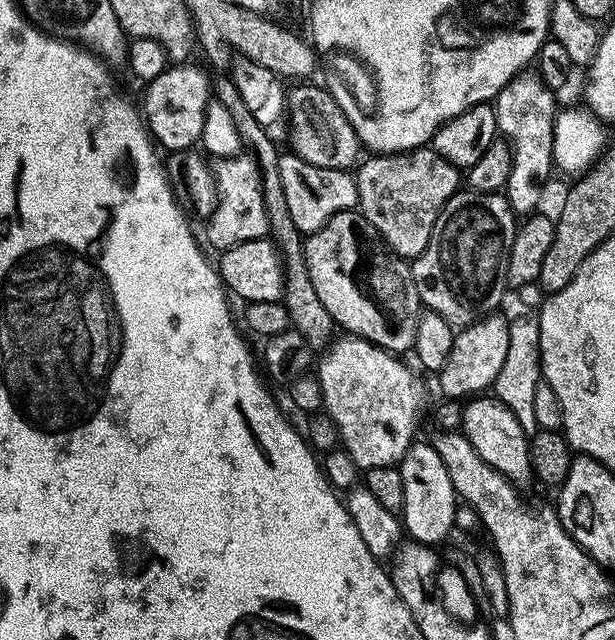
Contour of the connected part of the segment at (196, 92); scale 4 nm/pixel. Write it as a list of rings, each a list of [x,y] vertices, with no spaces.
[[[188,61],[186,63],[168,66],[166,71],[163,71],[157,77],[153,77],[146,84],[147,92],[143,95],[143,103],[141,102],[143,122],[146,123],[152,140],[167,153],[172,151],[186,152],[188,149],[194,148],[203,137],[203,126],[205,125],[207,109],[213,99],[213,79],[211,75],[207,76],[201,68],[194,67],[193,64],[194,62]]]

